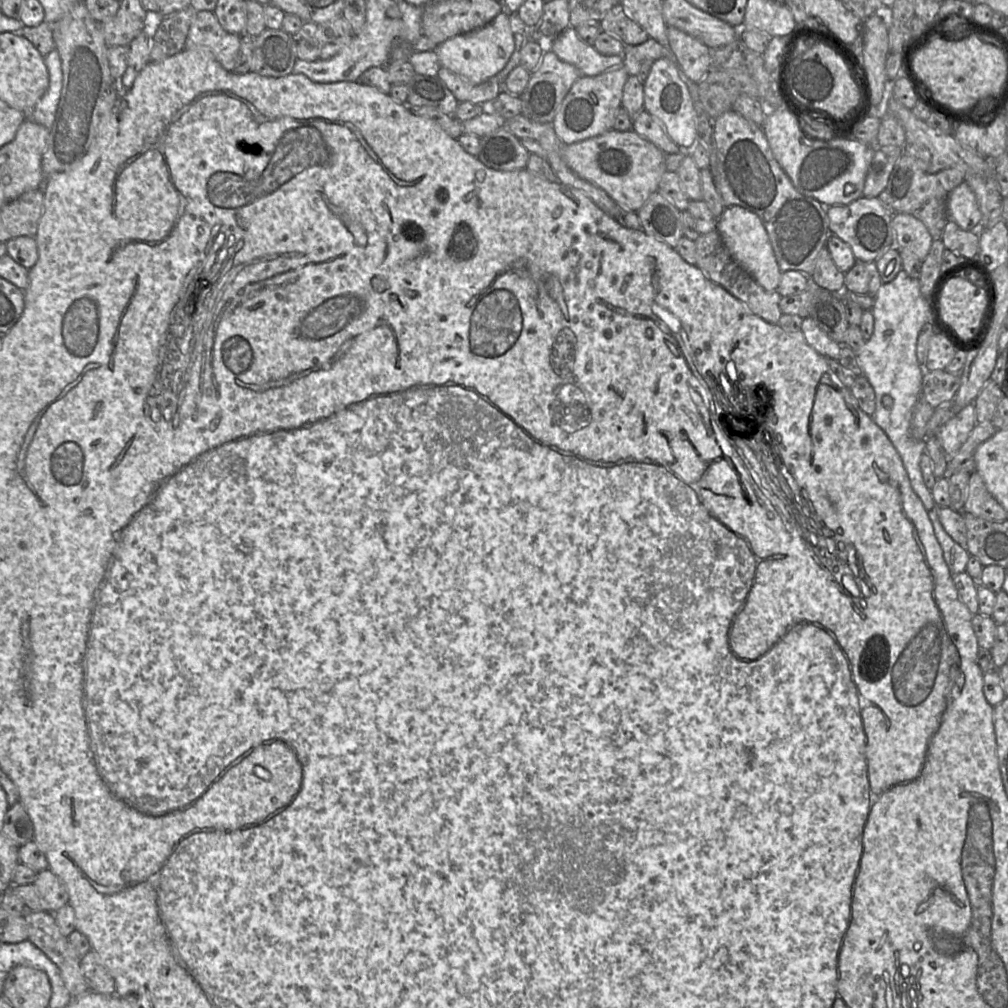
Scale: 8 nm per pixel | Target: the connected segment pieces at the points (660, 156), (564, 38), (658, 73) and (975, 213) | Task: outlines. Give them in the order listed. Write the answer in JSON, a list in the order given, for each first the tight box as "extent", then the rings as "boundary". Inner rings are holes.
[{"extent":[563,129,667,212],"boundary":[[[611,129],[601,135],[563,146],[563,159],[577,175],[604,190],[620,207],[634,212],[658,191],[662,176],[667,171],[665,156],[657,146],[633,130]]]},{"extent":[550,26,624,76],"boundary":[[[571,26],[550,40],[550,50],[585,76],[596,76],[619,69],[624,63],[623,55],[603,55],[592,45],[582,41],[576,29]]]},{"extent":[644,57,697,148],"boundary":[[[665,57],[652,64],[644,82],[644,110],[662,124],[670,139],[681,148],[689,148],[697,141],[697,111],[673,57]]]},{"extent":[947,181,982,231],"boundary":[[[963,181],[956,186],[947,199],[947,221],[951,220],[961,229],[971,231],[981,227],[982,214],[976,196]]]}]

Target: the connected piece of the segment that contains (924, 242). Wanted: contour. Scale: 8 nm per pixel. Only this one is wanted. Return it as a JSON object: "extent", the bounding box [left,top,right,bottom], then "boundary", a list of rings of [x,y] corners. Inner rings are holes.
{"extent":[891,213,933,260],"boundary":[[[895,213],[891,224],[895,247],[910,251],[919,260],[924,260],[933,241],[926,226],[913,215],[906,213]]]}

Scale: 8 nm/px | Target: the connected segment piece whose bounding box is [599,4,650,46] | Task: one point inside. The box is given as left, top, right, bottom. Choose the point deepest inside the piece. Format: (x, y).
(616, 22)

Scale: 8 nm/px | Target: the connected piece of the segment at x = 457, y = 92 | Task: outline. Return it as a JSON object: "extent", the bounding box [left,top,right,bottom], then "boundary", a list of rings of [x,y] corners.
{"extent":[437,67,503,105],"boundary":[[[441,67],[437,77],[445,83],[459,102],[489,105],[503,91],[497,75],[484,82],[473,83]]]}

